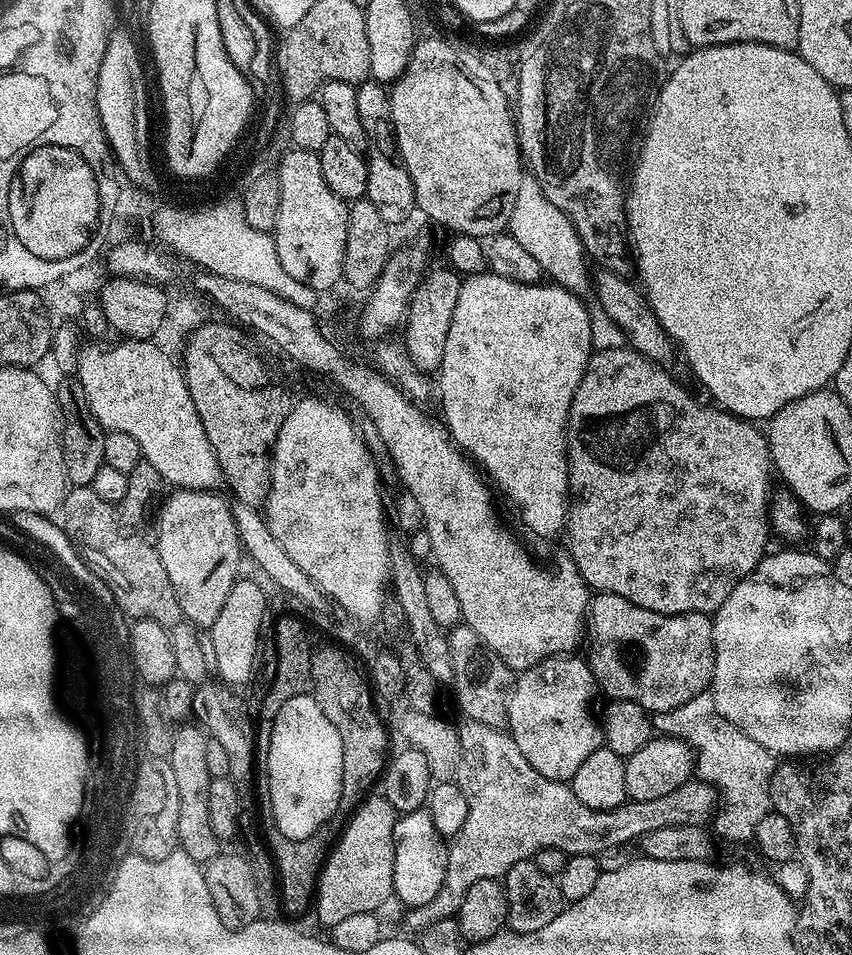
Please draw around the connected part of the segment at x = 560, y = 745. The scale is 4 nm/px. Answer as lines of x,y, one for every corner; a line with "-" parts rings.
583,655
551,656
515,677
508,703
507,731
526,762
542,778
571,782
582,762
602,746
602,728
592,717
592,699
598,696
596,676

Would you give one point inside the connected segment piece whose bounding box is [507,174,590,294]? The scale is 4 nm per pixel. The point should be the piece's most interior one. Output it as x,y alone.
536,224

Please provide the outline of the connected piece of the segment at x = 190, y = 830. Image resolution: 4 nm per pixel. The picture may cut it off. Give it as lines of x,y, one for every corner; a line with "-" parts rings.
184,722
172,733
172,745
168,758
174,770
174,783
178,786
178,841
179,851
197,862
207,862
221,851
222,841
215,836
210,822
208,788
213,778
206,770
206,746
210,740
195,723

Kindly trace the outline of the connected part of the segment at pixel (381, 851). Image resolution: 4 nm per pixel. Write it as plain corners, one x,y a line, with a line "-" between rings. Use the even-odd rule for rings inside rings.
381,794
369,795
356,805
347,817
348,825
344,833
339,833
334,847
324,861
316,885
314,912
325,924
325,929
332,929
342,918
350,914
376,912
393,895
394,878
394,826
398,813
390,802

